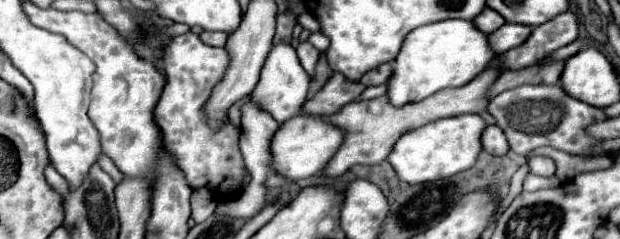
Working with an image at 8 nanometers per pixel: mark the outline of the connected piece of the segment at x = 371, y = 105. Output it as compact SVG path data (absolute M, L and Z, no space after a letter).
M486 70L486 72L482 72L482 76L476 76L470 84L466 84L462 88L448 88L448 90L436 92L434 96L430 96L430 98L426 98L422 102L406 104L406 106L400 106L400 108L394 108L386 100L386 96L346 104L346 108L342 108L340 112L336 112L334 116L330 116L326 120L326 122L334 124L336 128L340 128L344 132L344 142L342 142L338 152L330 158L330 162L326 164L326 168L318 176L322 176L322 178L338 178L338 176L348 172L356 164L364 164L364 166L380 164L382 160L386 160L386 156L390 154L394 142L402 134L406 134L410 130L416 130L416 128L420 128L420 126L424 126L428 122L440 120L440 118L450 118L450 116L460 116L460 114L484 110L486 104L488 104L484 94L490 88L490 84L498 78L498 74L500 72L496 72L496 70Z

